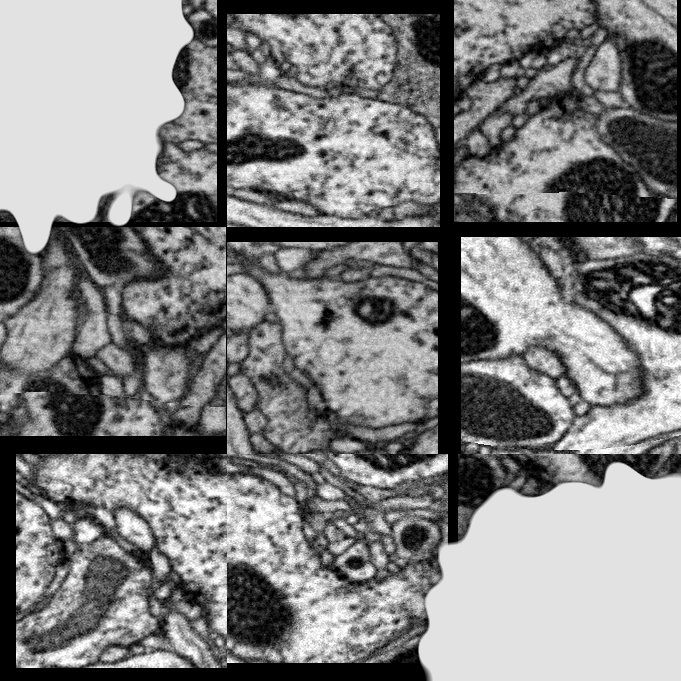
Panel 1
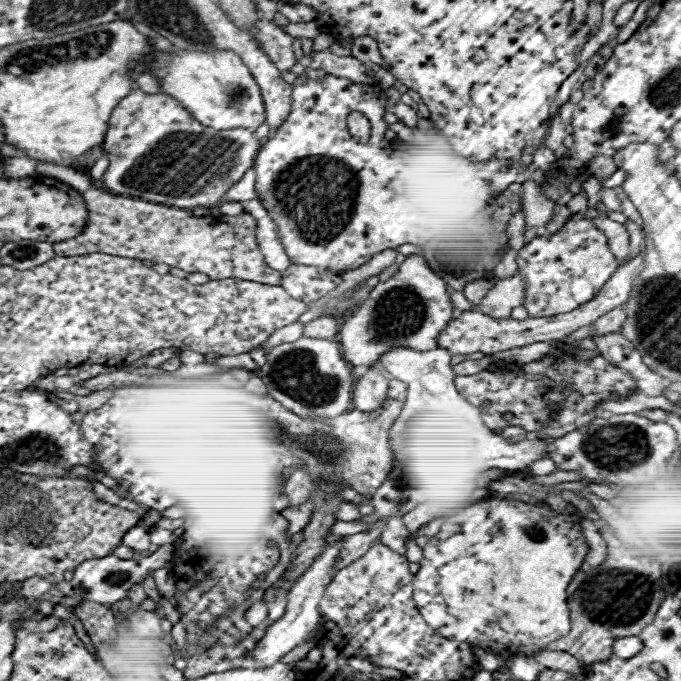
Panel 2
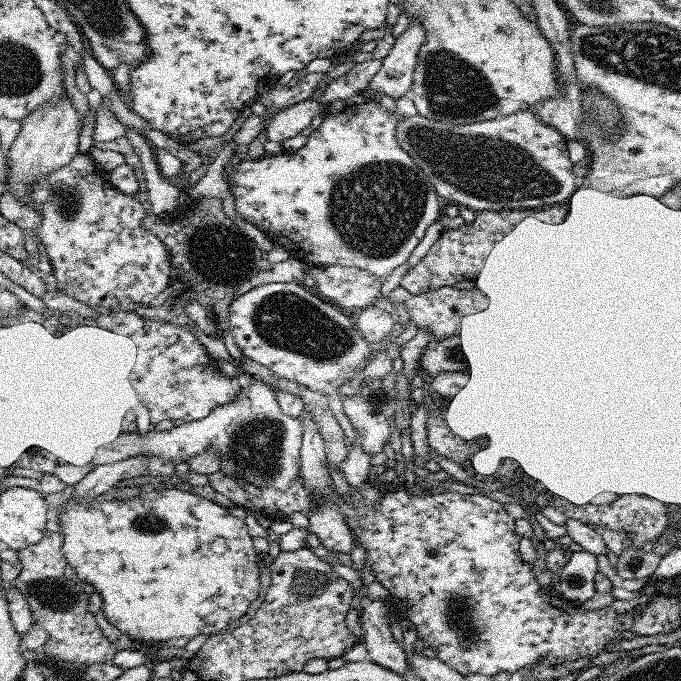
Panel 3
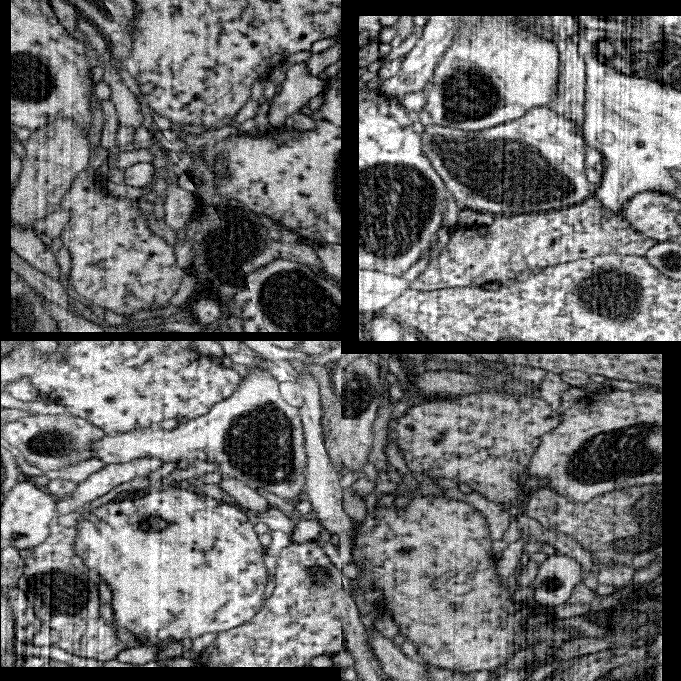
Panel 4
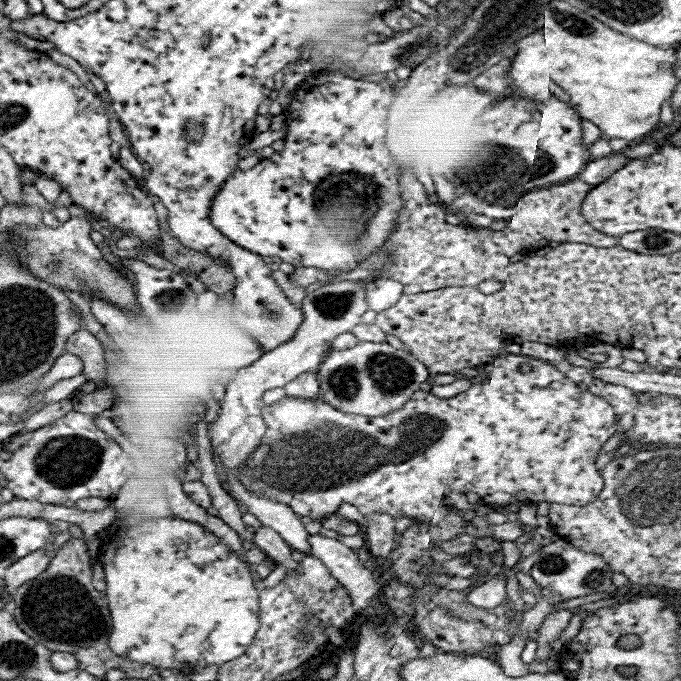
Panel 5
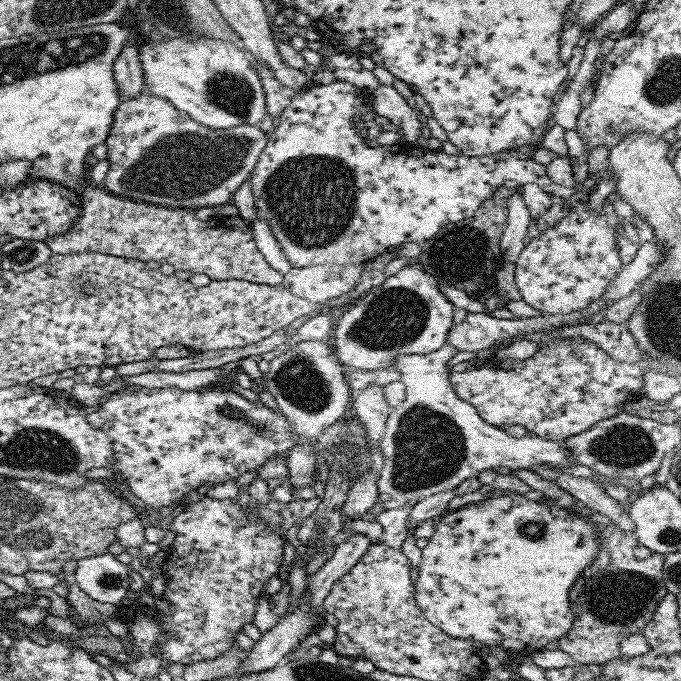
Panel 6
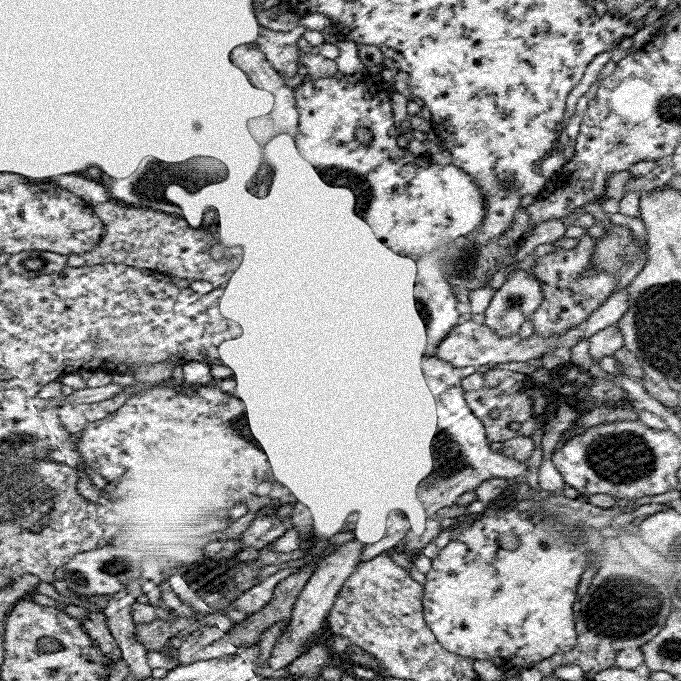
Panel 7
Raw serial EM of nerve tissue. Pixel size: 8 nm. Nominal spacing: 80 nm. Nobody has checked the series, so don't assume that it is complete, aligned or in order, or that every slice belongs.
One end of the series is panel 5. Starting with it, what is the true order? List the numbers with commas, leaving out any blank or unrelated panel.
5, 7, 2, 6, 4, 3, 1

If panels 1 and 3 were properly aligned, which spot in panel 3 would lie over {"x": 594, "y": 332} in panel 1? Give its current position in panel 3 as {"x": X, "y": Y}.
{"x": 599, "y": 96}

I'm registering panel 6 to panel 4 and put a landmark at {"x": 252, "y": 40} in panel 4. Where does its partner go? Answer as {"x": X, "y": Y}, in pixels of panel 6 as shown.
{"x": 434, "y": 59}

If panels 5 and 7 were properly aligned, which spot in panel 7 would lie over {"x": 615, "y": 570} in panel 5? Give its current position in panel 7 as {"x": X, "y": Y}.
{"x": 60, "y": 572}

